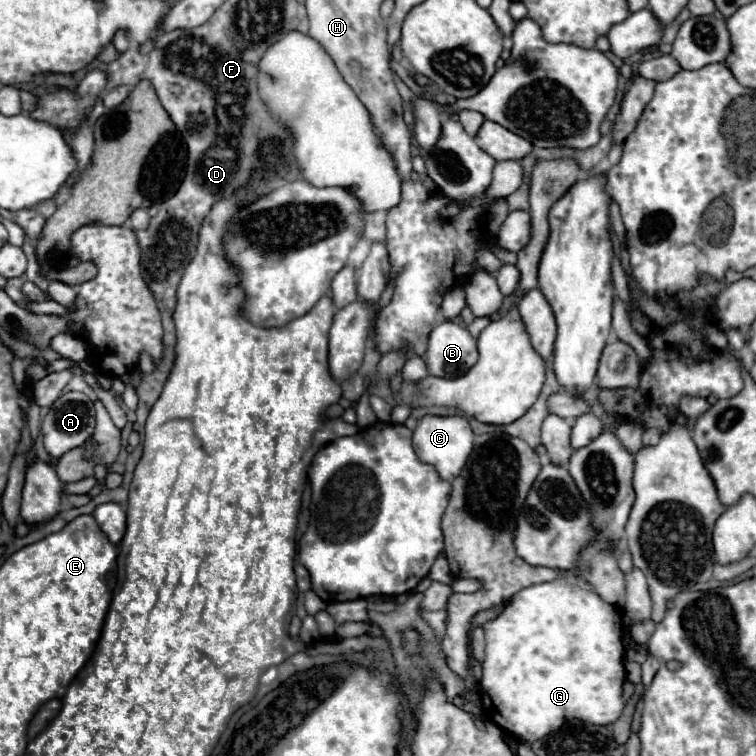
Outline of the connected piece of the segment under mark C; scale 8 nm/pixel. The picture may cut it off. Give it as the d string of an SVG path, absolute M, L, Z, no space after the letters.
M424 415L418 421L418 427L414 429L414 451L416 451L416 455L424 463L430 463L432 467L436 467L436 471L448 481L454 475L458 475L458 471L462 469L462 463L466 463L466 459L470 457L472 441L474 441L474 431L472 431L468 419L462 415L448 415L448 417Z

